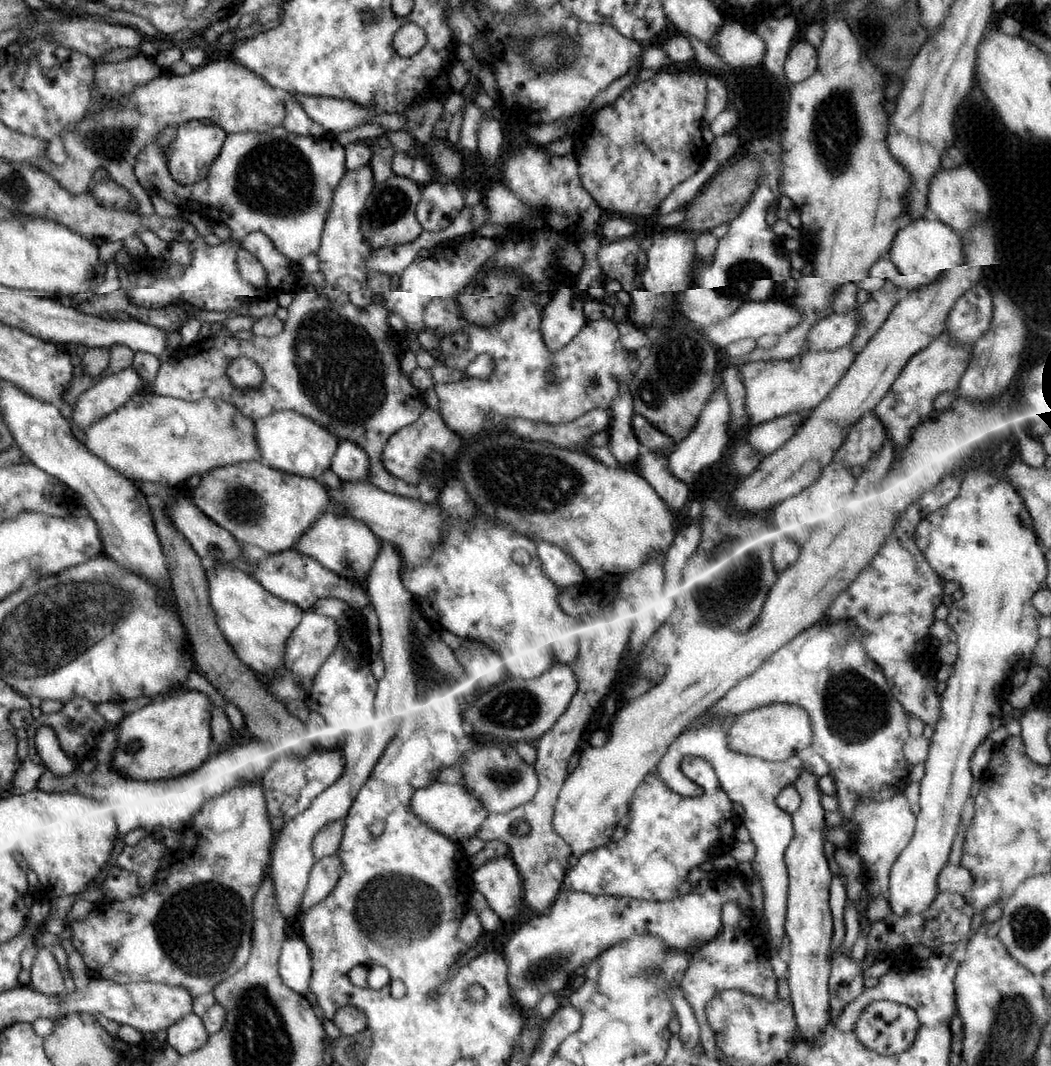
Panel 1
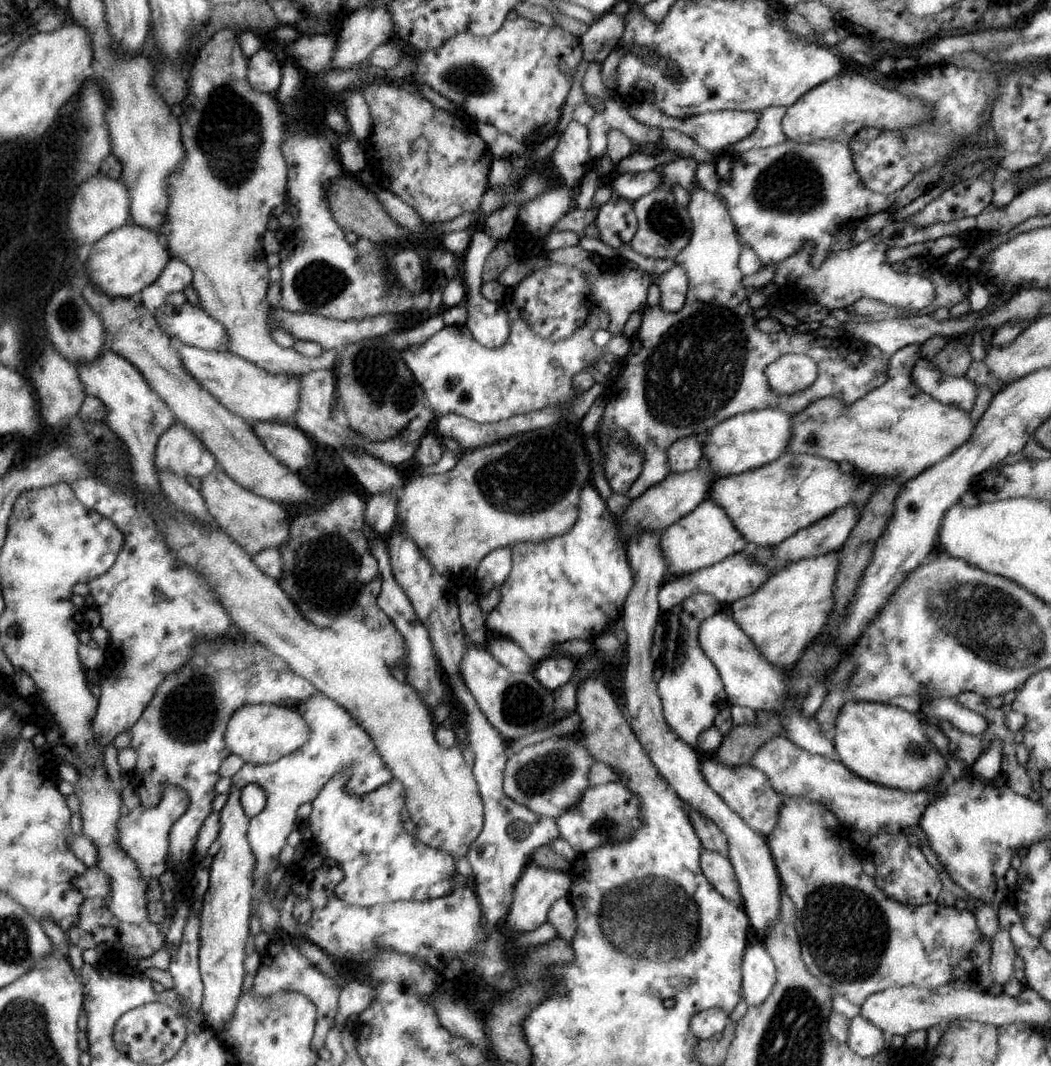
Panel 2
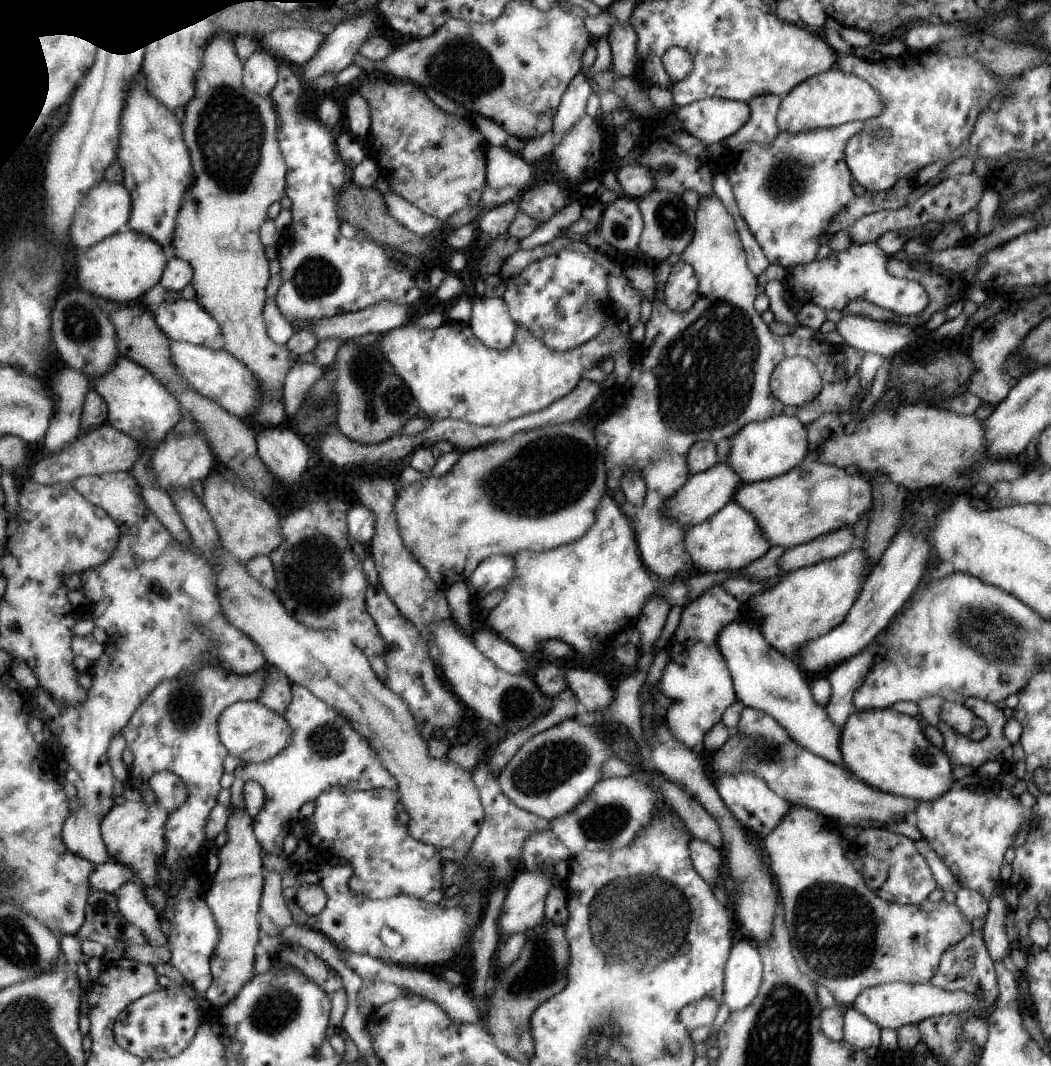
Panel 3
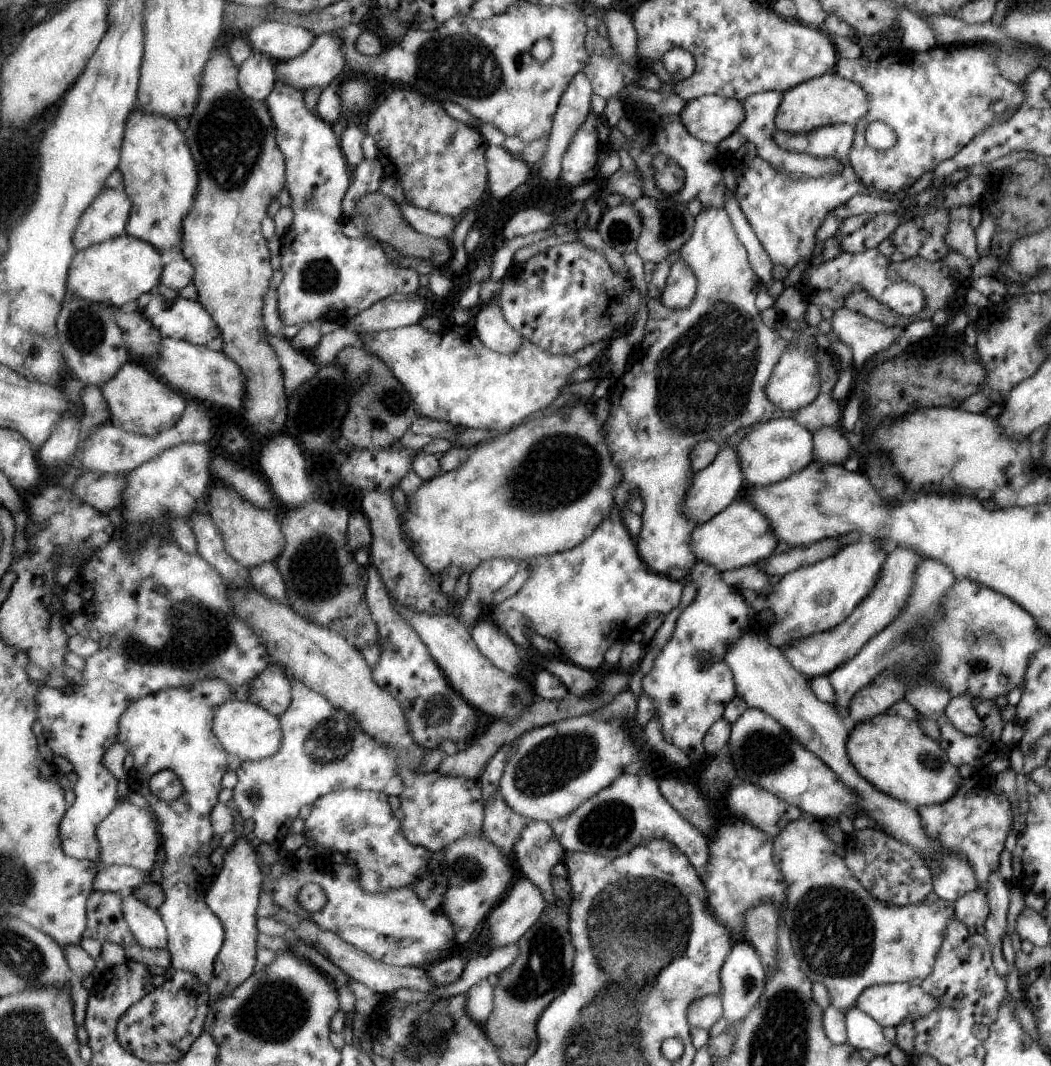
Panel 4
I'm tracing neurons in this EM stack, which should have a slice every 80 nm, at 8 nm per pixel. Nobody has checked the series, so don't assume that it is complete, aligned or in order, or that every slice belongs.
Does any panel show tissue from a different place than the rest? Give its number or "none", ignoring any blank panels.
none

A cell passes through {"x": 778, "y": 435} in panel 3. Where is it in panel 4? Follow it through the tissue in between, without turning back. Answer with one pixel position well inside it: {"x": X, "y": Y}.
{"x": 773, "y": 450}

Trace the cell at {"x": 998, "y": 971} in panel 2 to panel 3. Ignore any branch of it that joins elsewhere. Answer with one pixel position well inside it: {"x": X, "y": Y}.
{"x": 995, "y": 938}

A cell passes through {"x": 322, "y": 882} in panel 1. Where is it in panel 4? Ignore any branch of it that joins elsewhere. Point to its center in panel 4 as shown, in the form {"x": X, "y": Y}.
{"x": 632, "y": 810}

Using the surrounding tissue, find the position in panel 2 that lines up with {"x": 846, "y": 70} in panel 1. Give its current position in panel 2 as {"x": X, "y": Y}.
{"x": 217, "y": 74}

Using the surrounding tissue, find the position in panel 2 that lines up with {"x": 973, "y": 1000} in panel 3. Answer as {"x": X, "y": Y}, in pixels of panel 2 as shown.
{"x": 981, "y": 1006}

